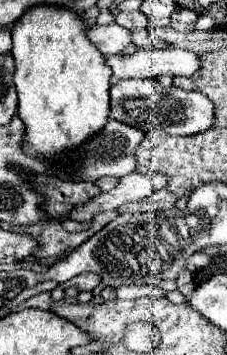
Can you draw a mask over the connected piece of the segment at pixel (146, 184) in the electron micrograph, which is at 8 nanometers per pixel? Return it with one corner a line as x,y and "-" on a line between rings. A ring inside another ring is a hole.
141,172
127,174
125,178
119,180
117,188
113,188
111,192
97,194
89,202
75,206
73,212
67,214
67,218
77,220
77,222
89,222
95,214
107,212
107,210
117,210
119,206
123,206
127,202
143,200
151,192
165,188
165,184
167,184
167,178
161,174
155,174
155,186
153,186
153,176
149,176
149,174
141,174

